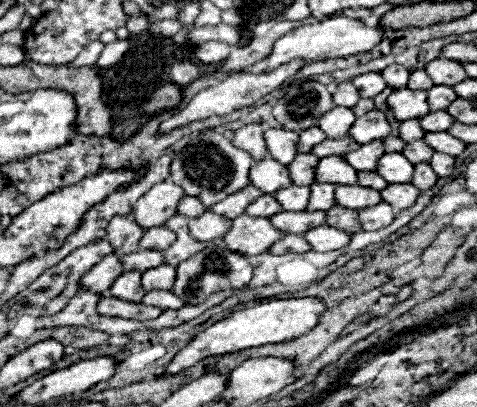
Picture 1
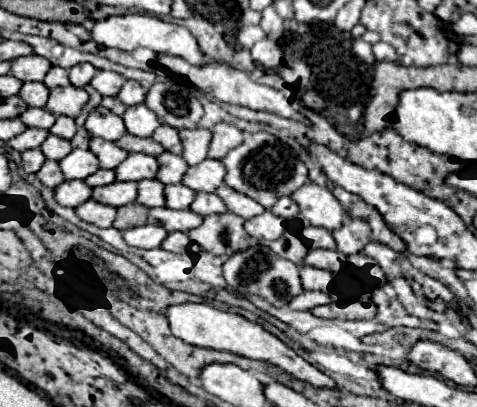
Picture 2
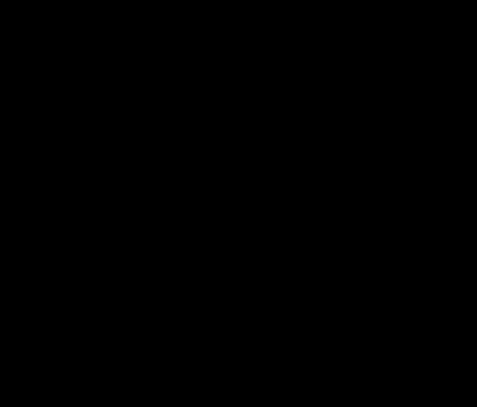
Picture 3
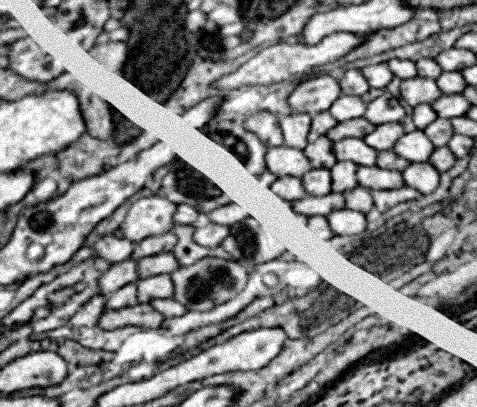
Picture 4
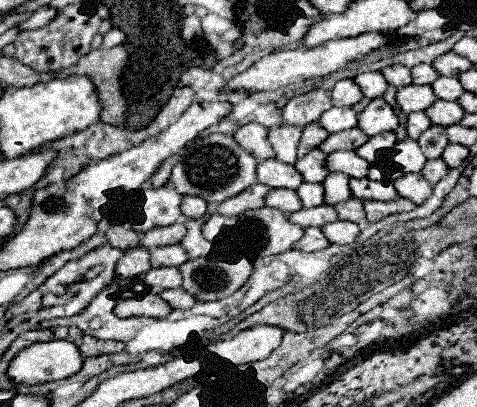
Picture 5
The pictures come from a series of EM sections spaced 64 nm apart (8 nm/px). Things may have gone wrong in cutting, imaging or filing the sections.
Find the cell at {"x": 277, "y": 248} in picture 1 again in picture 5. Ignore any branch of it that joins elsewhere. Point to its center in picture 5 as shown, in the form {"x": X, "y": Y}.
{"x": 313, "y": 241}

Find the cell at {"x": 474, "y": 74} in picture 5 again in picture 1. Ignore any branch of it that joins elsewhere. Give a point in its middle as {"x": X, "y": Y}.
{"x": 470, "y": 89}

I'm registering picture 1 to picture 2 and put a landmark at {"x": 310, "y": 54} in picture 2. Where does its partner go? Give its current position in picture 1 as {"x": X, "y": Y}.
{"x": 168, "y": 53}

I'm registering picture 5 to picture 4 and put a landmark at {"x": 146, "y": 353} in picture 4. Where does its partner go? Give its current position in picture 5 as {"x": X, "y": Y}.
{"x": 154, "y": 343}

